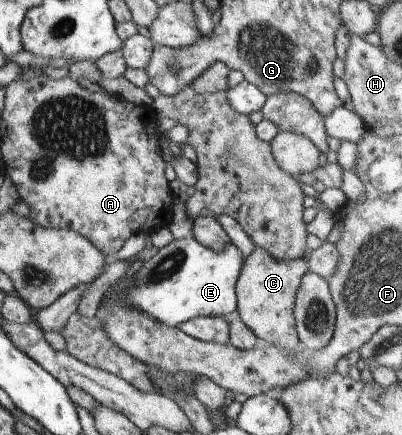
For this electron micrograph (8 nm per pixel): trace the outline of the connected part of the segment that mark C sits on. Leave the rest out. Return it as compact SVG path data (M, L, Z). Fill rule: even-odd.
M258 248L245 257L235 283L236 310L240 321L255 337L286 350L299 347L293 303L299 281L306 271L307 253L300 262L275 262Z

